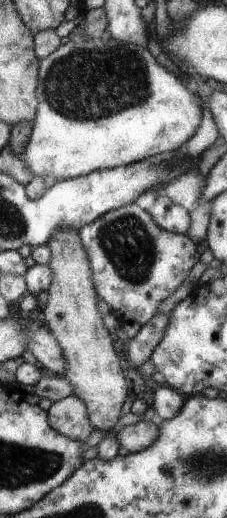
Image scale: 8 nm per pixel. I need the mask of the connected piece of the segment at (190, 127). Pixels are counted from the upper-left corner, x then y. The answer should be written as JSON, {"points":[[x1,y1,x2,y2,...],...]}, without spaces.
{"points":[[101,37,96,38,77,38,69,40,52,52,48,57,42,59,39,64,39,87,38,87,39,107,38,113,31,125,30,139,28,140,23,157,34,177,42,177,45,180,46,187,53,186,60,180,72,179,78,176,89,174,101,169,112,169,118,166,127,166,136,162,147,160,148,157,160,155,160,153,174,153,184,148,186,142,196,133,200,123,202,123,202,101,197,93,193,81,186,78,180,78,176,73,162,66,150,50,141,45,133,43,119,42,116,38,104,41]]}

